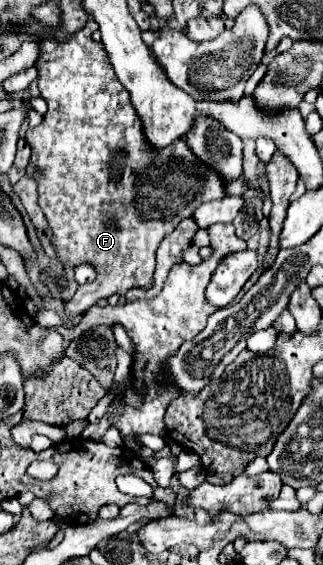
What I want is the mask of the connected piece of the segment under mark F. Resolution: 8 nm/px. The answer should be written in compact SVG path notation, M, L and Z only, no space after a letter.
M89 28L79 30L67 42L39 40L37 44L41 50L35 62L39 70L37 84L49 110L43 116L43 124L29 130L25 138L33 148L29 166L35 168L37 164L43 172L43 180L39 180L39 206L49 220L57 258L64 267L73 269L81 262L89 262L97 268L97 278L91 284L79 286L67 302L67 312L77 316L89 310L99 298L111 294L123 296L131 288L151 288L155 250L161 240L203 202L227 196L227 182L219 172L207 168L207 164L199 164L181 138L159 152L147 144L147 138L143 138L143 122L131 104L131 96L117 80L103 44L91 38Z

